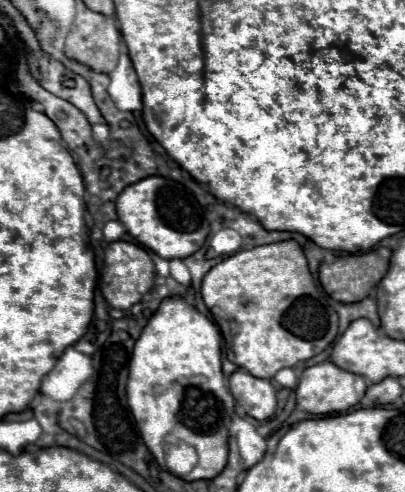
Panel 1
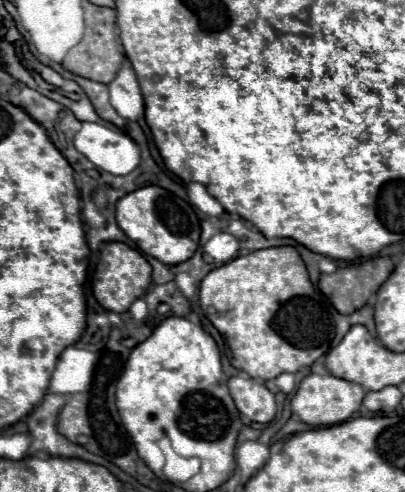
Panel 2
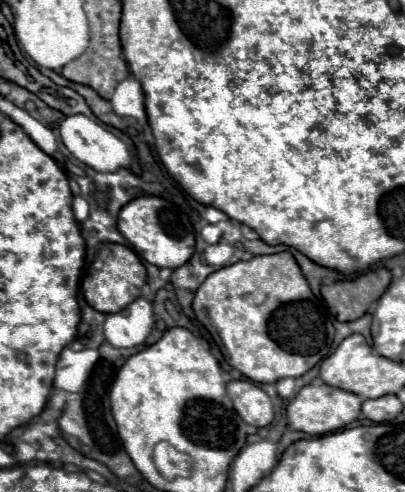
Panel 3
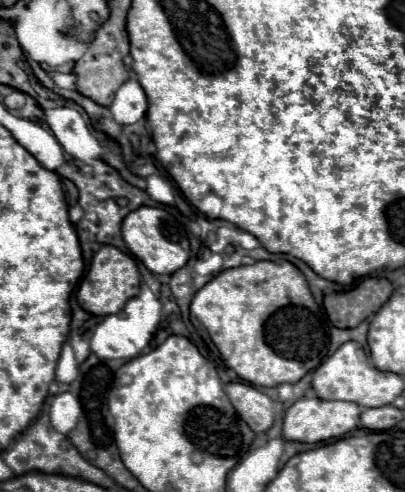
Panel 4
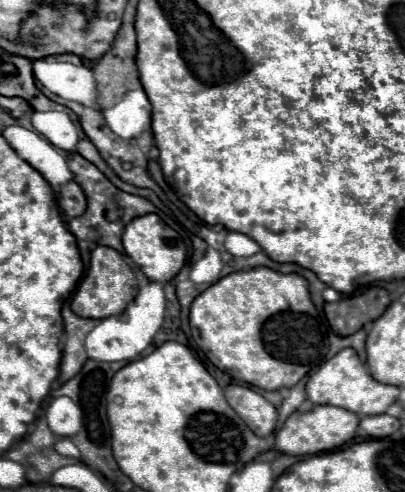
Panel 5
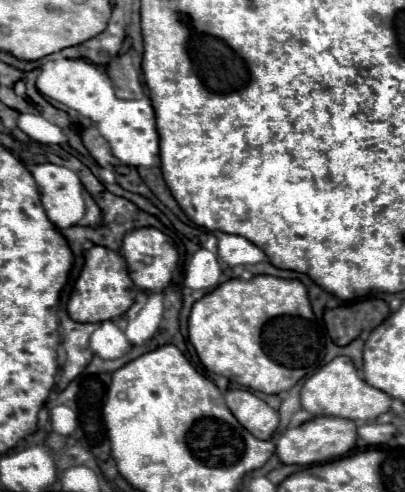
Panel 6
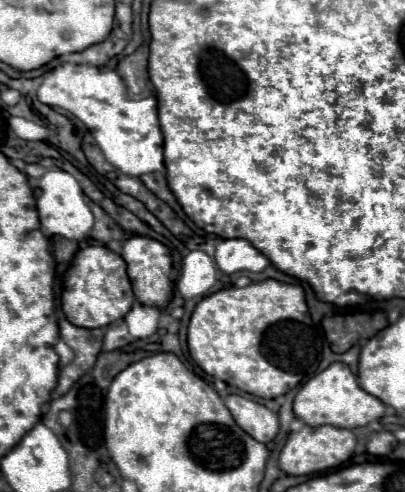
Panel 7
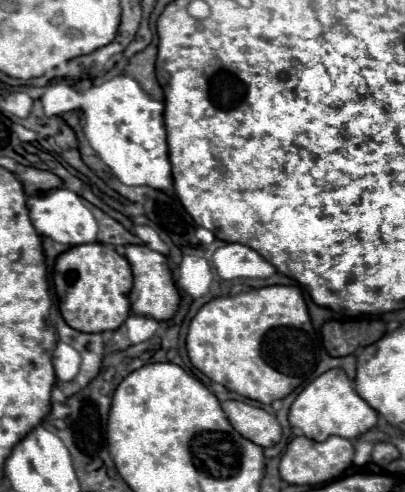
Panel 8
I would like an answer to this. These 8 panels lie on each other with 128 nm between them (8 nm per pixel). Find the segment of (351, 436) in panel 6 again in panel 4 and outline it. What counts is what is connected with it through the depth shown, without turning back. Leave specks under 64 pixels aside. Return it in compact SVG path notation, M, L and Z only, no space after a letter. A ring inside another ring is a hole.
M302 396L296 400L284 414L284 428L282 436L286 440L300 440L308 444L320 444L328 440L336 440L346 436L350 430L358 426L362 408L354 402L344 402L344 400L320 400L318 396Z

